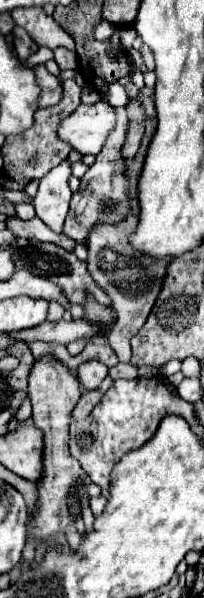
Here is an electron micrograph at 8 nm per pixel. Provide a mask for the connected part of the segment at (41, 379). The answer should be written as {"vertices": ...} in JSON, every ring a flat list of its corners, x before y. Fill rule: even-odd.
{"vertices":[[44,355,44,357,36,359,36,363,30,369,30,375,28,375,28,395,32,399,32,419,34,419,34,425,38,429,42,429,42,433,44,433,44,453,42,453,42,465,44,467,42,467,42,477,36,481,38,503,34,507,34,517,32,517,30,525,28,525,28,533,32,535,34,543,44,543,44,541,48,541,50,533,64,531,70,523,76,523,76,517,80,517,82,507,86,507,88,501,90,501,86,485,90,485,92,481,82,471,80,463,76,459,72,459,70,453,68,453,68,423,70,423,72,409,76,407,78,399,82,397,80,383,76,381,76,377,70,373,70,369,60,359,56,359,54,355]]}

